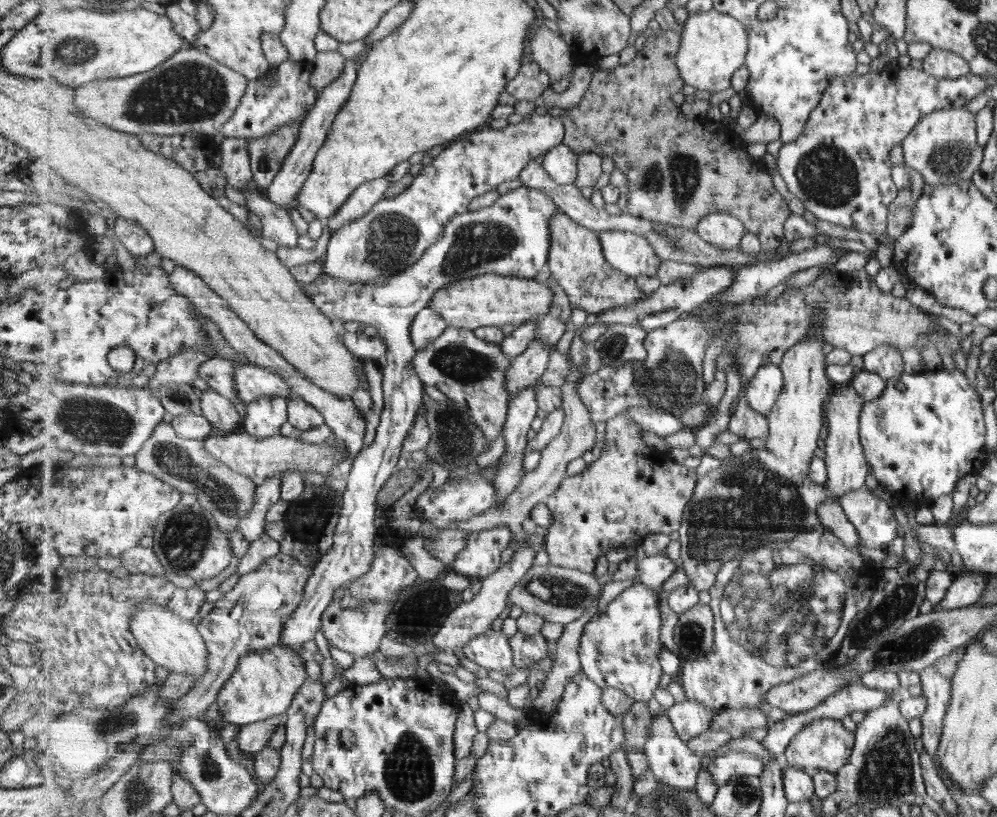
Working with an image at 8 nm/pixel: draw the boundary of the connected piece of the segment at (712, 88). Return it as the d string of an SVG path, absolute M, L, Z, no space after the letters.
M711 9L688 16L681 35L677 64L685 85L711 94L732 88L732 78L746 64L749 27L734 16Z

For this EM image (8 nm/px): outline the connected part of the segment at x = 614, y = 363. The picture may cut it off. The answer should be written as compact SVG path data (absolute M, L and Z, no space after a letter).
M617 323L609 326L595 341L602 366L617 370L630 363L645 361L647 335L645 328L633 324Z

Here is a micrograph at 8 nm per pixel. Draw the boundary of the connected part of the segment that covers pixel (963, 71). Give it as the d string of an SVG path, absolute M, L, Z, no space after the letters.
M931 49L921 65L923 71L938 79L955 79L970 73L967 60L949 49Z

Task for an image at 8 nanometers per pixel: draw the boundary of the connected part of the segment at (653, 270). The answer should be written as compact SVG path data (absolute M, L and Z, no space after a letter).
M607 230L599 236L607 261L616 269L635 278L658 275L662 257L637 231Z

